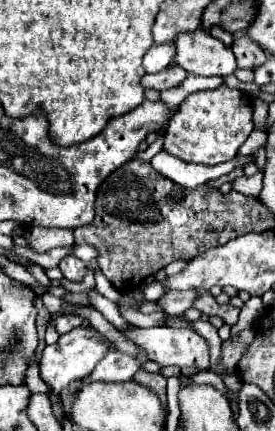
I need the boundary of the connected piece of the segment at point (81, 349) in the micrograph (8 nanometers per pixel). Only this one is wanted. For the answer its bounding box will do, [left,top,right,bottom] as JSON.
[40,325,110,391]

